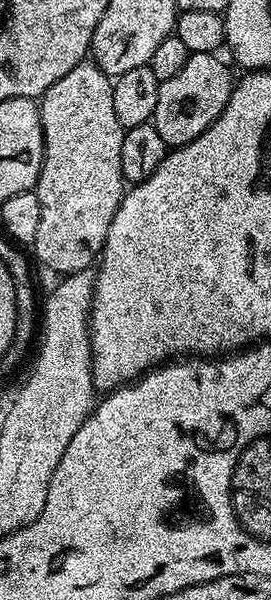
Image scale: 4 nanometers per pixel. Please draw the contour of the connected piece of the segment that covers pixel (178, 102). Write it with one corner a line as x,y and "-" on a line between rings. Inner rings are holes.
190,54
187,64
171,80
161,83
159,100
155,100
155,112
152,116
153,127
163,136
166,147
176,148
186,146
195,136
199,136
223,112
227,100
231,96
235,85
234,75
229,75
229,70
220,62
217,54

